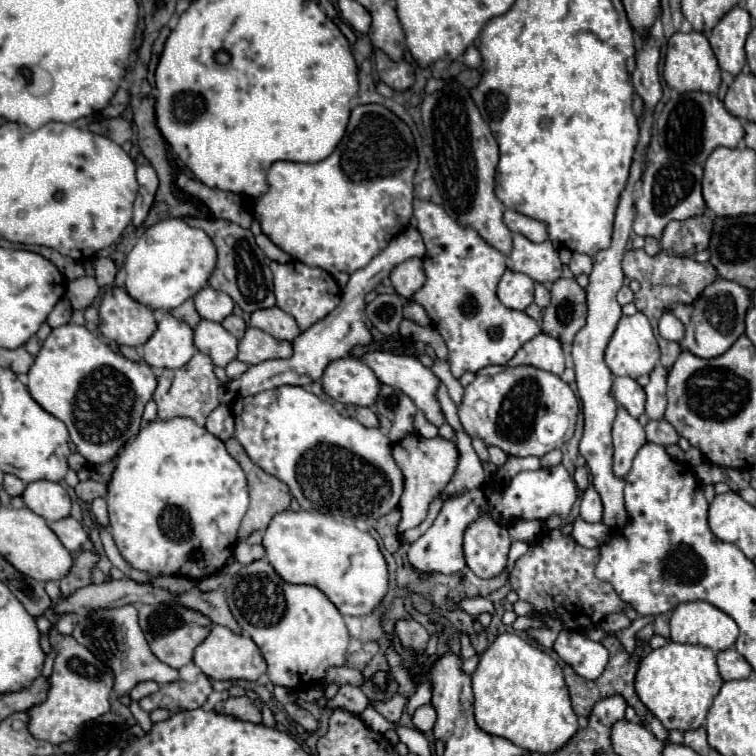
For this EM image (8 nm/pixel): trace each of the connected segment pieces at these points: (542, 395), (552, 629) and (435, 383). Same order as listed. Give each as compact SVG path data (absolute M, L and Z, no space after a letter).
M525 364L507 368L495 376L477 374L477 378L465 388L465 398L459 406L461 424L469 436L479 436L485 440L487 446L499 446L509 456L539 456L539 458L555 448L561 448L573 436L577 412L579 402L569 384L565 384L557 374Z
M561 530L547 532L537 544L529 546L529 550L515 562L511 570L511 588L517 592L519 600L525 600L535 606L535 610L553 610L561 616L561 620L553 620L543 616L547 622L545 630L527 630L531 638L535 638L541 646L551 648L557 630L585 630L589 624L597 624L603 616L613 612L623 612L627 604L617 596L613 586L605 580L597 580L593 570L599 562L599 550L583 548L573 542L571 536L563 536Z
M371 352L371 354L365 356L365 364L375 372L375 376L379 378L381 384L387 384L387 386L403 390L415 402L415 406L425 414L427 422L431 422L437 428L441 424L445 424L445 416L443 416L441 404L437 400L437 388L439 388L441 380L427 366L423 366L417 358L391 354L391 352Z

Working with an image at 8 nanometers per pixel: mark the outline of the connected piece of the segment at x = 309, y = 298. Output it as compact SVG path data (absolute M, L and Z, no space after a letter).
M271 262L271 272L273 272L273 282L275 282L275 296L277 296L277 306L291 314L301 330L307 330L321 318L325 318L341 300L341 290L339 286L329 278L329 274L321 268L311 268L305 266L303 262L289 262L289 264L279 264Z

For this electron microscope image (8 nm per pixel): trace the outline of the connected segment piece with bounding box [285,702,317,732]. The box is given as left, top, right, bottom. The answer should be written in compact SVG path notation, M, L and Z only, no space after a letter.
M287 702L287 704L285 704L285 708L287 708L289 716L291 716L297 724L301 724L307 732L313 732L313 730L317 728L317 720L313 718L313 714L311 714L311 712L307 712L307 710L299 708L299 706L297 706L297 704L293 704L293 702Z

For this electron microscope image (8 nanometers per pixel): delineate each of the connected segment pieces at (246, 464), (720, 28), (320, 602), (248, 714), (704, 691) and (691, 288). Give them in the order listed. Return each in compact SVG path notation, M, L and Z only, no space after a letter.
M229 438L225 442L225 446L227 446L227 452L243 468L247 482L249 482L251 504L249 504L249 510L243 516L241 528L239 528L239 540L245 540L257 530L263 532L275 514L289 510L291 492L281 480L273 478L271 474L267 474L259 466L255 466L251 462L251 458L247 456L247 452L243 450L243 446L235 438Z
M735 6L713 28L709 42L719 62L719 68L737 76L745 66L745 38L751 32L751 16Z
M267 558L243 566L227 582L227 606L239 628L251 636L267 662L271 684L307 690L325 678L331 666L343 666L349 630L335 604L315 586L285 582Z
M247 696L229 698L223 704L215 706L215 712L217 714L229 714L229 716L233 716L237 720L243 720L243 722L253 722L253 724L261 722L261 712L257 710L257 706Z
M667 642L665 646L651 650L639 664L635 674L635 692L647 710L667 730L697 730L707 716L723 680L717 670L715 652L695 644Z
M629 250L623 258L623 272L627 278L637 280L641 284L641 290L635 294L635 306L639 312L643 312L655 334L657 334L657 322L663 312L673 310L675 304L693 304L695 298L703 292L705 286L713 284L717 278L717 270L705 262L695 262L693 258L683 256L669 256L665 252L659 252L657 256L647 256L645 250Z

